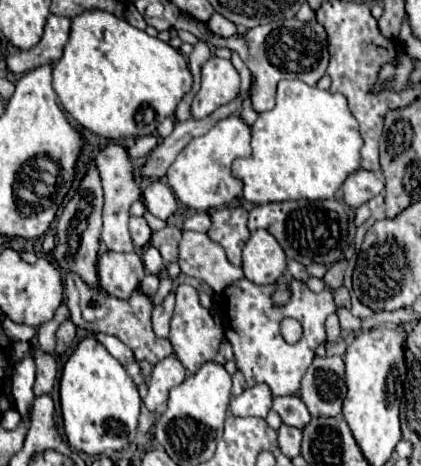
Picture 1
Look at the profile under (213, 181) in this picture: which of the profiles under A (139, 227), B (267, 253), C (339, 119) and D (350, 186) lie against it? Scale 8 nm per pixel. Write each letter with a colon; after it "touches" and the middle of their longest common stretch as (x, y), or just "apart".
A: apart
B: apart
C: touches (237, 159)
D: apart

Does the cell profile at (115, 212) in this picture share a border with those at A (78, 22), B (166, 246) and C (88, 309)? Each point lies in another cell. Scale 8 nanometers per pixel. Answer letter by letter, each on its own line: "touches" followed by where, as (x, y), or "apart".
A: touches (115, 139)
B: apart
C: apart

